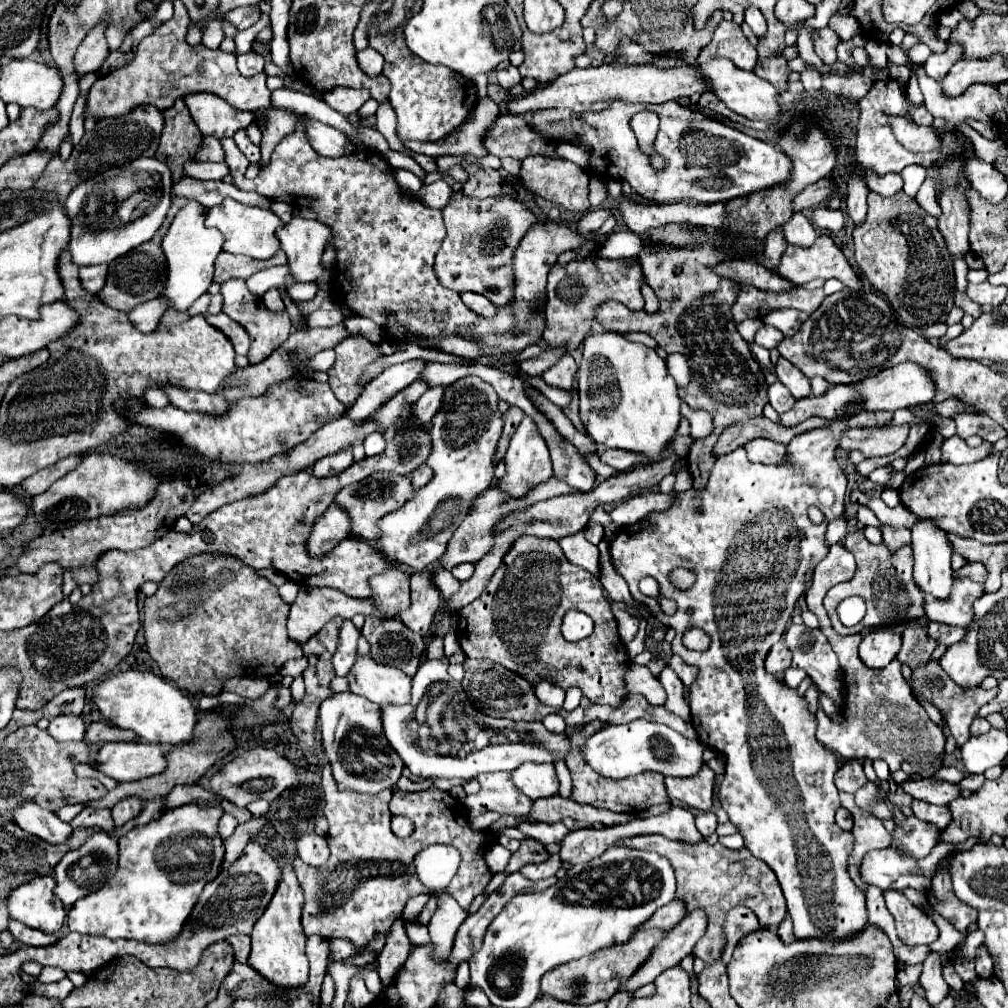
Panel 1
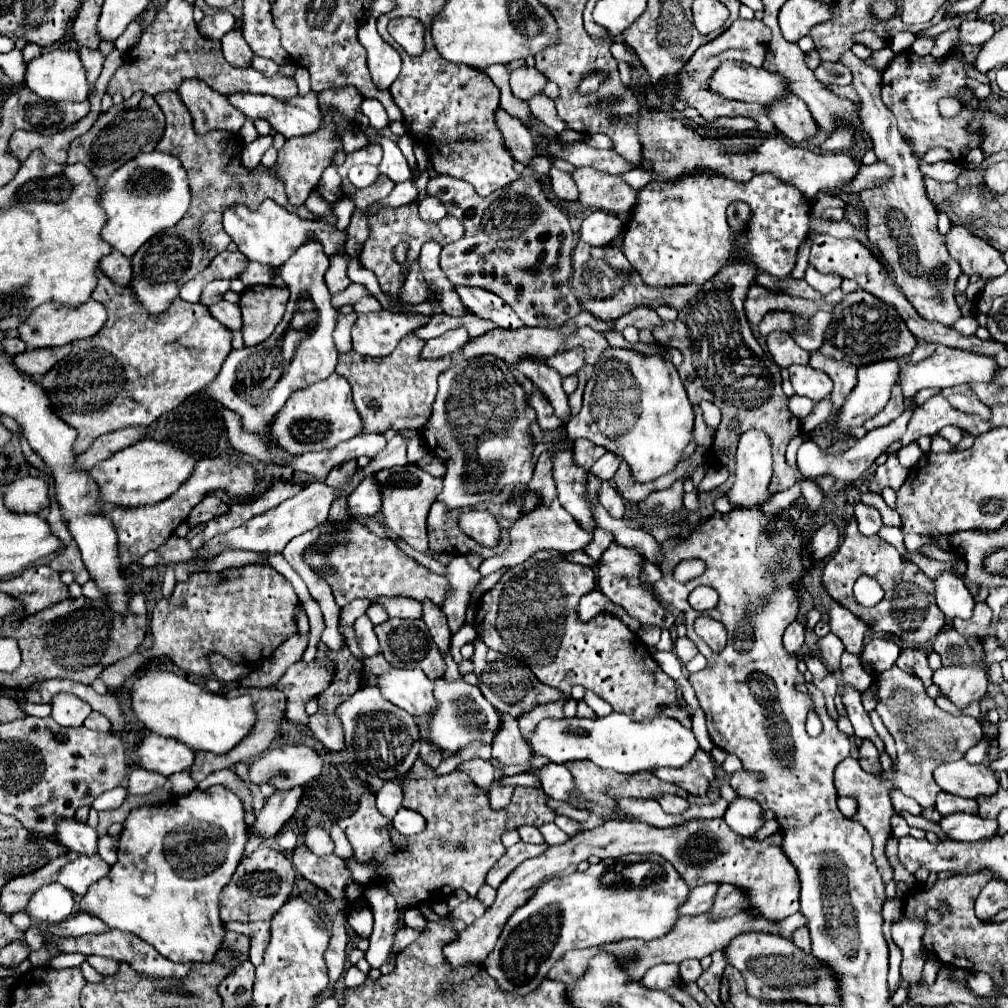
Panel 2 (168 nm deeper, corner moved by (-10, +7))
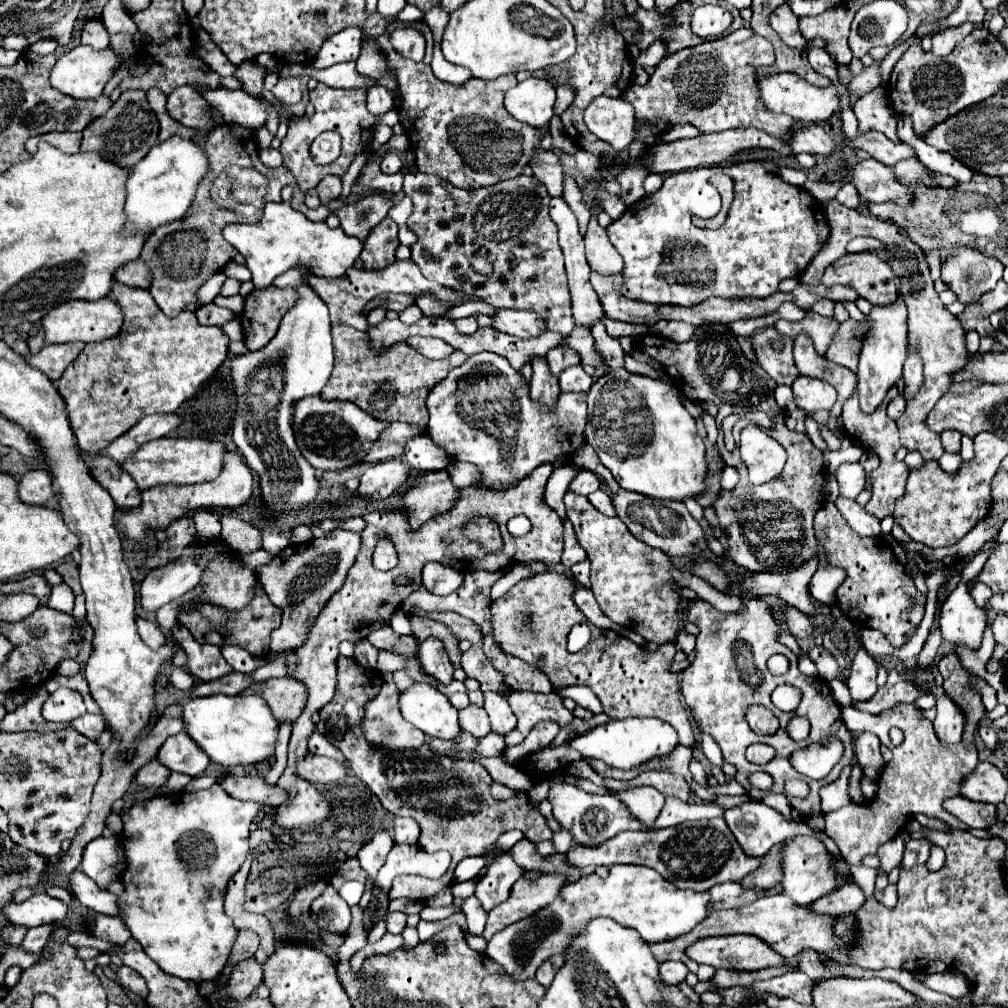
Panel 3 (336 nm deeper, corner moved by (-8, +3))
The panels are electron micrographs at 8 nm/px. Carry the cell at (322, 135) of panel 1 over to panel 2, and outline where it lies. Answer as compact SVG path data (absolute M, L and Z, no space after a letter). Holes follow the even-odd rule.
M311 90L307 96L295 96L289 100L283 98L273 98L273 96L263 96L263 94L229 94L227 100L231 106L235 106L247 120L255 122L257 118L267 120L277 132L281 132L285 138L293 138L293 136L303 136L303 134L311 134L319 128L321 122L321 112L319 112L317 93Z

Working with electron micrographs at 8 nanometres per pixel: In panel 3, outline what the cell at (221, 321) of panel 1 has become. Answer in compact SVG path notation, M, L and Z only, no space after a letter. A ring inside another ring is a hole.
M205 304L195 314L197 314L199 324L203 324L203 326L223 326L237 318L235 312L231 312L227 308L219 308L215 304Z

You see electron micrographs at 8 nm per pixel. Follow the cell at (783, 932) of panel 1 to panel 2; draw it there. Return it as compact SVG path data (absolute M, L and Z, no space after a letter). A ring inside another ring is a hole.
M799 928L797 932L793 932L793 942L797 948L801 948L803 952L811 950L811 940L809 940L809 930L807 928Z

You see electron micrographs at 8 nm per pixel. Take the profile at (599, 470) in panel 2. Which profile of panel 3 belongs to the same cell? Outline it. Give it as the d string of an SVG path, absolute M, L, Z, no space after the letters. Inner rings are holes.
M581 470L581 472L575 476L575 480L571 482L569 488L571 488L573 492L579 492L579 494L587 496L587 494L595 492L599 486L601 486L601 482L599 482L597 474L593 474L591 470Z

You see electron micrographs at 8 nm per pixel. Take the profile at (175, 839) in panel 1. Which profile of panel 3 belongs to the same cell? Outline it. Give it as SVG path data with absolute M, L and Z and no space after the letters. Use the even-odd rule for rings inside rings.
M213 784L209 790L199 790L199 792L179 792L173 794L173 798L169 796L157 796L153 800L147 802L139 802L133 804L125 814L123 814L123 832L121 832L121 844L125 850L125 860L127 866L123 870L121 876L121 884L123 884L123 894L119 896L119 918L127 924L127 930L131 932L131 936L143 946L143 950L147 952L147 956L151 960L155 960L161 970L165 970L167 974L185 978L185 980L193 980L193 982L203 982L203 980L213 980L225 966L229 952L231 952L231 944L235 940L237 930L233 928L233 922L225 916L223 912L223 900L225 900L225 892L227 892L227 884L233 878L233 874L241 868L247 852L249 852L249 824L255 820L255 816L259 814L261 806L255 802L239 802L231 796L227 796L227 792L219 786Z

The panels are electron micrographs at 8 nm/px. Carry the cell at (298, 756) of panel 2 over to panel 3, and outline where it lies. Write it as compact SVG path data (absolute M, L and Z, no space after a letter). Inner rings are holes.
M315 754L301 758L295 764L295 770L297 770L297 776L305 778L311 784L333 784L347 776L345 768L339 762L335 762L331 758L315 756Z

